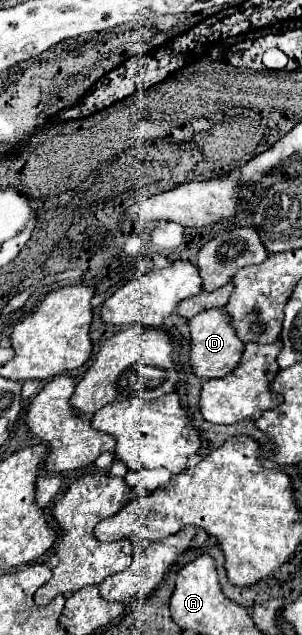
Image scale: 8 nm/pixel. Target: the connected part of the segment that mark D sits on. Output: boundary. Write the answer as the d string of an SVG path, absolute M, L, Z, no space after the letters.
M209 309L207 313L199 313L189 319L189 333L191 333L191 351L189 351L189 365L199 379L217 379L225 377L239 365L239 357L243 351L243 343L235 337L235 329L231 329L227 313L223 309Z

